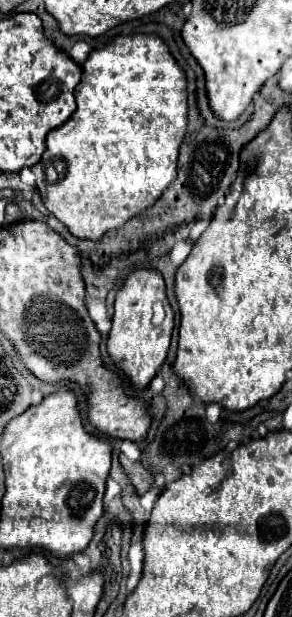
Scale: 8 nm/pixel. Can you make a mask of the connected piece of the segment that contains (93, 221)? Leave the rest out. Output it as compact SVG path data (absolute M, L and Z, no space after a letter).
M134 35L134 37L114 37L108 45L100 47L100 49L94 49L86 63L82 65L82 81L76 85L74 89L74 95L76 95L76 111L72 113L72 117L52 129L46 137L46 151L40 159L40 163L36 163L32 167L34 175L36 175L36 191L40 193L46 209L58 219L62 221L70 233L74 237L80 237L80 239L92 239L92 241L98 241L106 231L110 229L118 229L122 227L128 219L132 219L134 215L140 215L142 211L146 211L150 205L156 203L156 199L164 193L164 189L168 189L174 181L176 181L176 163L178 163L178 149L184 141L184 133L188 131L188 79L186 79L186 73L182 71L182 67L178 65L178 61L172 57L168 45L160 39L160 37L142 37L142 35Z

